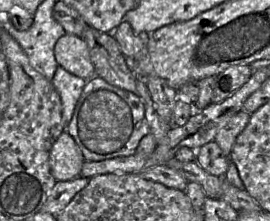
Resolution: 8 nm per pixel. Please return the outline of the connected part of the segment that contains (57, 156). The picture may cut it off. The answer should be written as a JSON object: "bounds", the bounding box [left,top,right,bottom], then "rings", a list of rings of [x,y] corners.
{"bounds":[49,131,84,181],"rings":[[[64,131],[53,143],[49,163],[56,181],[69,181],[81,176],[84,158],[67,131]]]}

